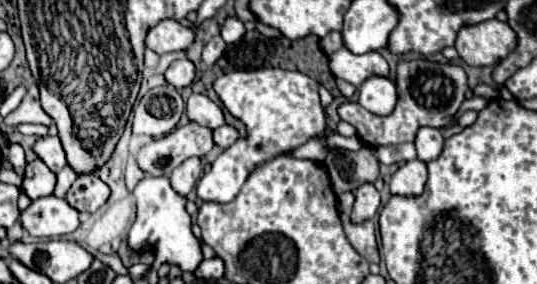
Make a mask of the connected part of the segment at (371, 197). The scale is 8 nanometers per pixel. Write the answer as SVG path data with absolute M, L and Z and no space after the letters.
M362 184L356 192L356 202L354 202L354 210L352 210L352 216L350 220L354 224L358 222L364 222L364 220L370 220L376 212L378 212L378 206L380 206L380 192L374 188L374 184Z

